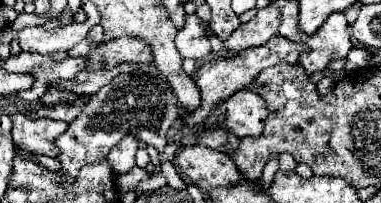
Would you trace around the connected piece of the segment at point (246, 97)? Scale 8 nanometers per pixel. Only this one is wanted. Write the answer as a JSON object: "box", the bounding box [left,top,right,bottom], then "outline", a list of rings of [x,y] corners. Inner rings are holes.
{"box":[223,88,267,138],"outline":[[[245,88],[237,90],[233,96],[229,96],[223,104],[225,114],[225,126],[235,132],[239,138],[245,136],[259,136],[263,130],[263,122],[267,118],[267,104],[257,92]]]}

